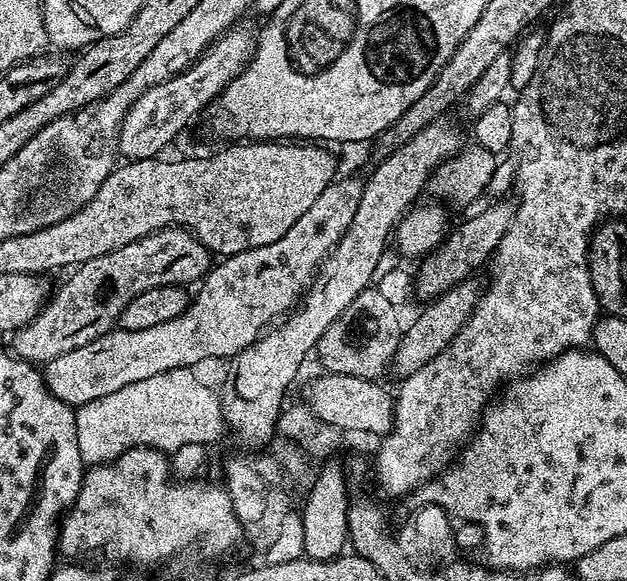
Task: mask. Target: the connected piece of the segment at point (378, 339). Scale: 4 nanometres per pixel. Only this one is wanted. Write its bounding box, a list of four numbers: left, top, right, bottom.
[315,288,402,379]

